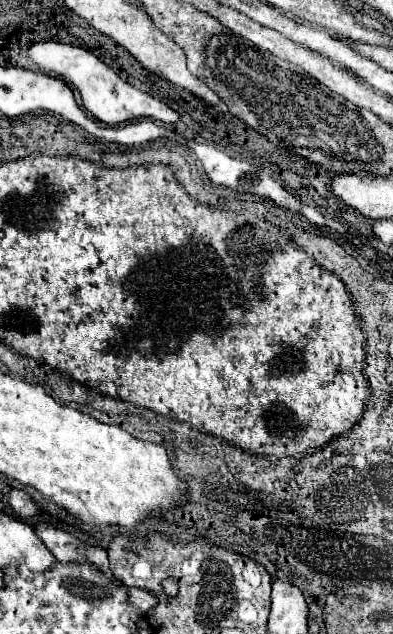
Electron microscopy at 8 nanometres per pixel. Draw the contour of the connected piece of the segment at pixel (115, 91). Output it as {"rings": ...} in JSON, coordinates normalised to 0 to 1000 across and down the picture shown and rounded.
{"rings":[[[99,66],[74,76],[74,91],[99,104],[99,110],[150,120],[165,129],[186,132],[211,155],[211,167],[252,192],[277,199],[303,199],[313,192],[338,192],[354,186],[389,186],[389,189],[405,189],[420,196],[445,196],[455,189],[455,180],[440,177],[425,164],[415,164],[410,158],[313,129],[272,101],[262,101],[226,79],[211,79],[211,76],[196,76],[181,69],[155,69],[155,66]]]}

